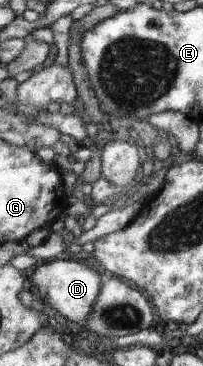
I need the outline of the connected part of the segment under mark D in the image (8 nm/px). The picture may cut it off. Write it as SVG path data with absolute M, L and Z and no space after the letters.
M52 260L38 265L30 279L37 295L46 304L55 307L63 315L65 323L88 325L88 315L92 313L92 307L98 301L103 286L103 278L97 273L97 269L91 269L91 264L73 260Z

